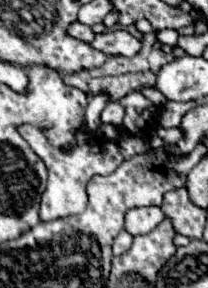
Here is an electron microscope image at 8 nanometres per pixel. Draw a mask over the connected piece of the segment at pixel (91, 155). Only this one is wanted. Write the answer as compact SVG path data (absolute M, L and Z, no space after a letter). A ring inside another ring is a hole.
M30 124L20 126L18 132L32 146L32 150L44 160L44 164L48 168L48 186L46 186L46 192L42 194L42 204L40 204L40 220L44 220L44 222L80 214L88 204L88 194L86 194L88 180L96 174L102 174L102 176L112 174L122 164L118 144L110 142L110 140L92 140L84 146L76 146L70 154L64 154L62 150L52 148L48 144L48 140L44 138L44 134Z

